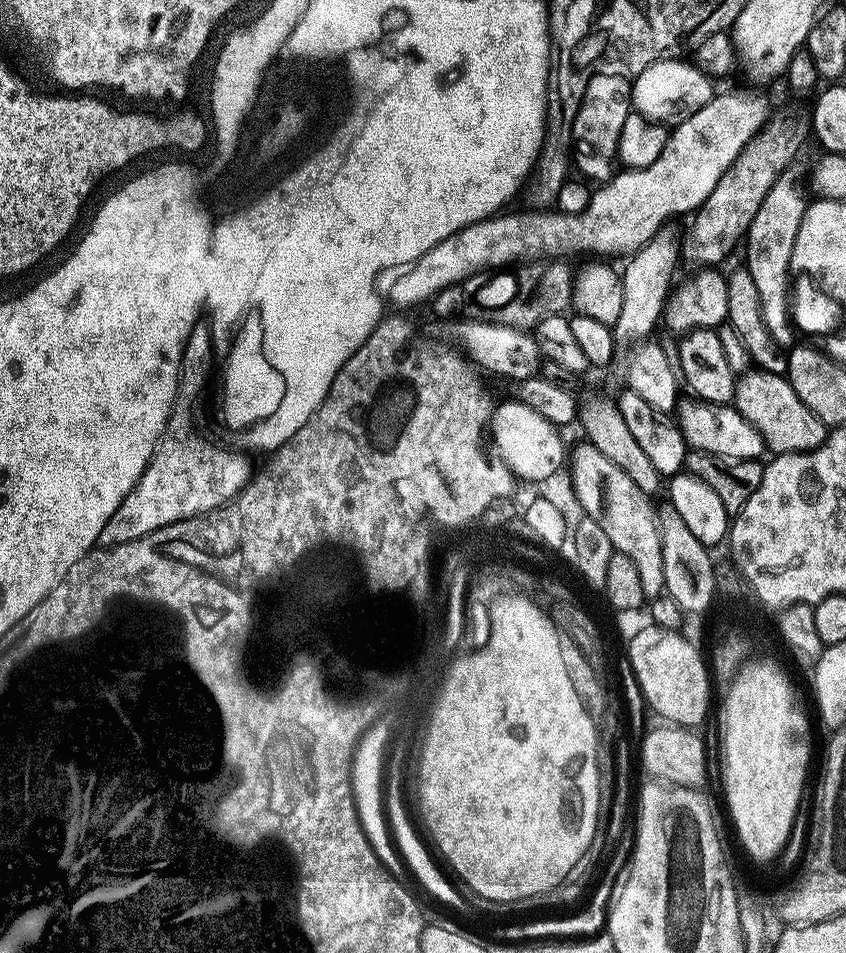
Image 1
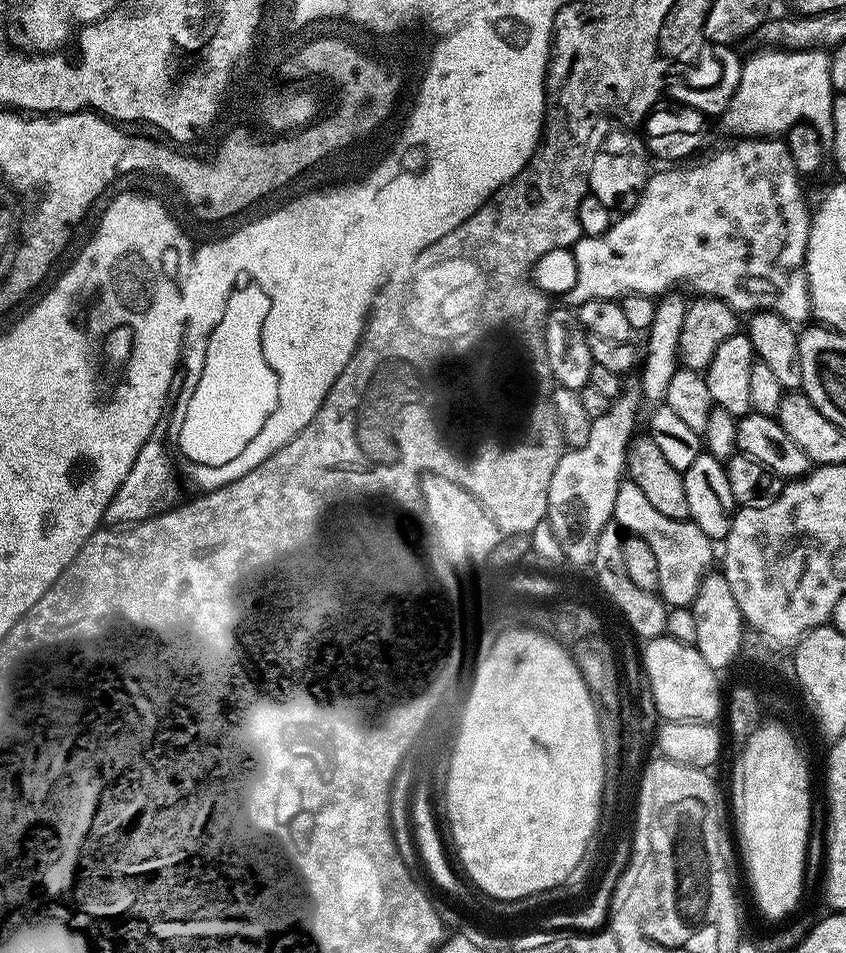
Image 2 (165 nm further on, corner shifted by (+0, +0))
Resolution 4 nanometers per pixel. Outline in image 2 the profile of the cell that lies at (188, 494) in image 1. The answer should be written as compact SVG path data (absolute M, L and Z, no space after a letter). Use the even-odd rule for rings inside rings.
M153 434L142 446L142 450L138 450L138 458L134 458L134 466L130 466L130 474L126 474L110 506L106 506L102 517L103 523L108 526L139 524L141 520L148 520L157 512L165 511L169 506L177 503L176 480L178 481L178 472L174 467L174 460L165 437Z

